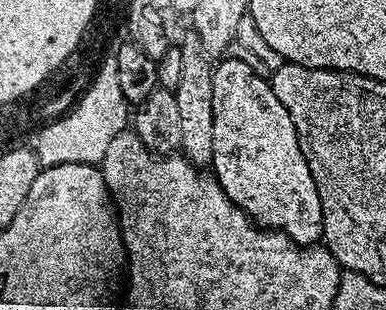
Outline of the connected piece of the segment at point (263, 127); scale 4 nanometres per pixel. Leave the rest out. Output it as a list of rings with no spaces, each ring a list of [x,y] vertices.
[[[223,57],[222,62],[213,67],[212,76],[212,173],[218,179],[220,188],[228,196],[228,200],[236,203],[241,210],[248,215],[255,223],[261,224],[266,228],[273,228],[283,234],[286,234],[298,246],[313,246],[322,238],[322,201],[320,192],[312,180],[312,172],[308,168],[308,160],[304,160],[304,152],[300,152],[300,140],[296,132],[296,124],[292,124],[292,116],[288,108],[280,100],[276,100],[276,92],[272,92],[269,81],[260,77],[244,60],[239,58]]]

